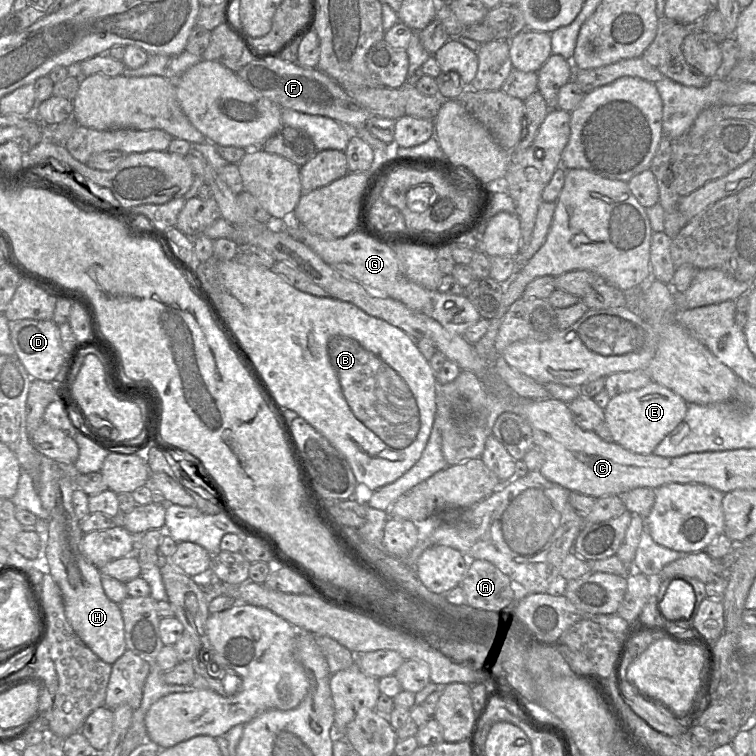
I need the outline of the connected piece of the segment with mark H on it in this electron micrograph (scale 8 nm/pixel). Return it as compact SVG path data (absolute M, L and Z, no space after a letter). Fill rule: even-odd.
M69 476L61 477L56 483L56 505L49 514L49 535L46 547L48 572L58 584L64 603L66 618L80 639L104 662L113 664L123 655L127 647L124 637L124 621L119 604L111 601L104 592L102 574L97 566L89 562L80 551L83 532L73 507L73 493L77 488Z

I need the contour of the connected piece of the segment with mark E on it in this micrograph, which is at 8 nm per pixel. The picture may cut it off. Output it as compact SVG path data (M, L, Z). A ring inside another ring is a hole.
M652 381L648 385L610 398L604 408L605 421L615 443L637 454L651 454L656 446L684 419L688 403L667 387Z

